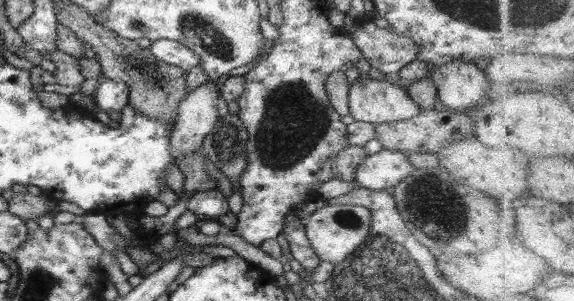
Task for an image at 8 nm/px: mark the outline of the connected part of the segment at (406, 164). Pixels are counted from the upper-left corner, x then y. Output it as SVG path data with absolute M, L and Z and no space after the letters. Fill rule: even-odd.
M383 148L355 168L355 183L373 191L389 190L412 175L413 170L414 165L403 152Z

